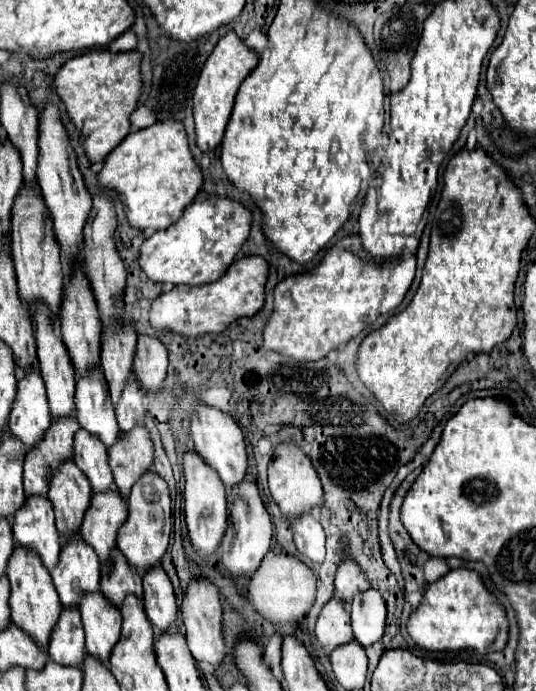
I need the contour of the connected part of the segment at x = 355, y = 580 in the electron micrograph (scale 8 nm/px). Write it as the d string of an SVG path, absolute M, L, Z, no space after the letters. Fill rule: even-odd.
M345 559L335 575L335 597L341 599L343 603L351 603L351 599L369 589L369 581L365 579L365 575L361 575L361 569L351 561Z

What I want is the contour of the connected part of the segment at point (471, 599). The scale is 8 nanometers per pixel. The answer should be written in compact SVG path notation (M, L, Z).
M453 569L423 591L423 601L407 619L409 637L427 651L476 649L482 654L501 651L507 643L507 615L497 599L485 589L479 573Z

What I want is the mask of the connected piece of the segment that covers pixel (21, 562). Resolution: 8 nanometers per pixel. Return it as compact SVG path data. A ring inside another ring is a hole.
M13 551L13 559L9 561L9 581L11 581L11 621L13 625L17 625L19 629L23 629L45 653L47 653L47 645L51 639L51 631L59 621L61 615L61 603L53 585L53 579L49 573L43 571L41 563L37 563L37 559L33 559L33 555L29 555L29 551Z

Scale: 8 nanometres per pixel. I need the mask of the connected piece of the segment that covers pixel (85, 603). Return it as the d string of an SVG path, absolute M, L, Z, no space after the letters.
M89 595L89 599L81 599L81 619L87 653L107 665L111 651L121 637L121 613L113 611L101 595Z

